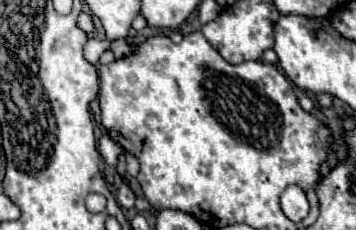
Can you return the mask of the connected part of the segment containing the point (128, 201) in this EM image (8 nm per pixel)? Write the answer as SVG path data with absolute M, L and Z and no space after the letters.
M121 184L121 188L119 188L119 192L117 192L117 200L119 200L119 204L123 206L123 208L133 208L133 192L127 188L127 184Z

